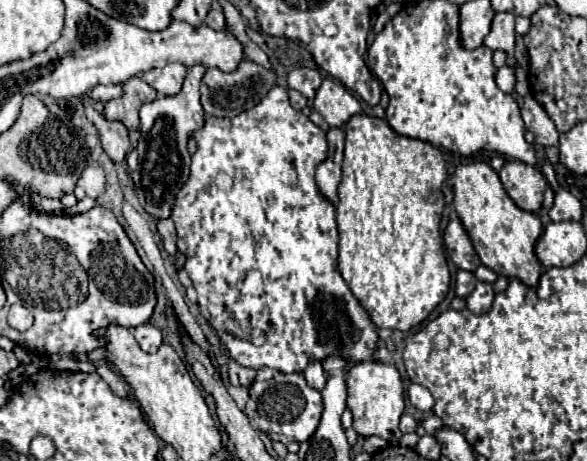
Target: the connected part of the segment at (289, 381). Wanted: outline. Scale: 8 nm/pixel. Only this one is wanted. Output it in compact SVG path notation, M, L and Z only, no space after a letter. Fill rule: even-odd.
M276 371L276 375L272 379L256 379L250 389L248 389L248 403L244 407L244 415L262 431L266 433L272 441L280 441L280 443L302 443L308 437L314 435L318 423L320 423L320 415L322 415L322 395L320 391L316 391L314 387L310 387L304 379L302 373L280 373Z

